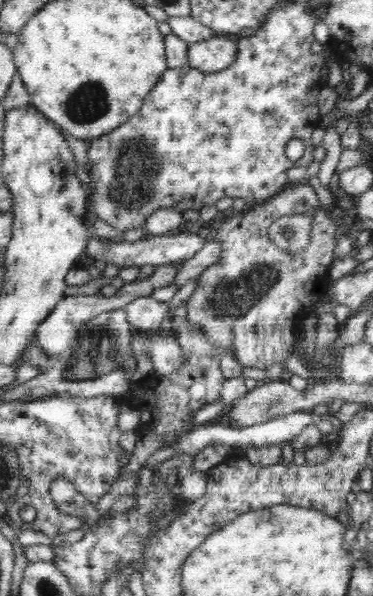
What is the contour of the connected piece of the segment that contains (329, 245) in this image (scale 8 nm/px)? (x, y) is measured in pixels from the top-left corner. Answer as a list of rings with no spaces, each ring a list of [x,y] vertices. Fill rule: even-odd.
[[[303,181],[300,184],[287,186],[272,198],[261,204],[247,207],[244,211],[228,219],[213,232],[215,241],[221,243],[218,261],[207,267],[198,277],[191,297],[186,301],[186,316],[190,324],[198,326],[221,351],[231,351],[243,367],[268,369],[273,364],[285,363],[289,353],[295,350],[297,329],[301,320],[313,311],[318,303],[327,295],[330,285],[329,271],[334,260],[334,249],[340,235],[336,230],[344,226],[343,220],[335,223],[319,204],[319,197],[313,188],[313,182]],[[313,211],[309,245],[301,251],[291,252],[280,249],[268,235],[268,227],[286,215],[300,215]]]

